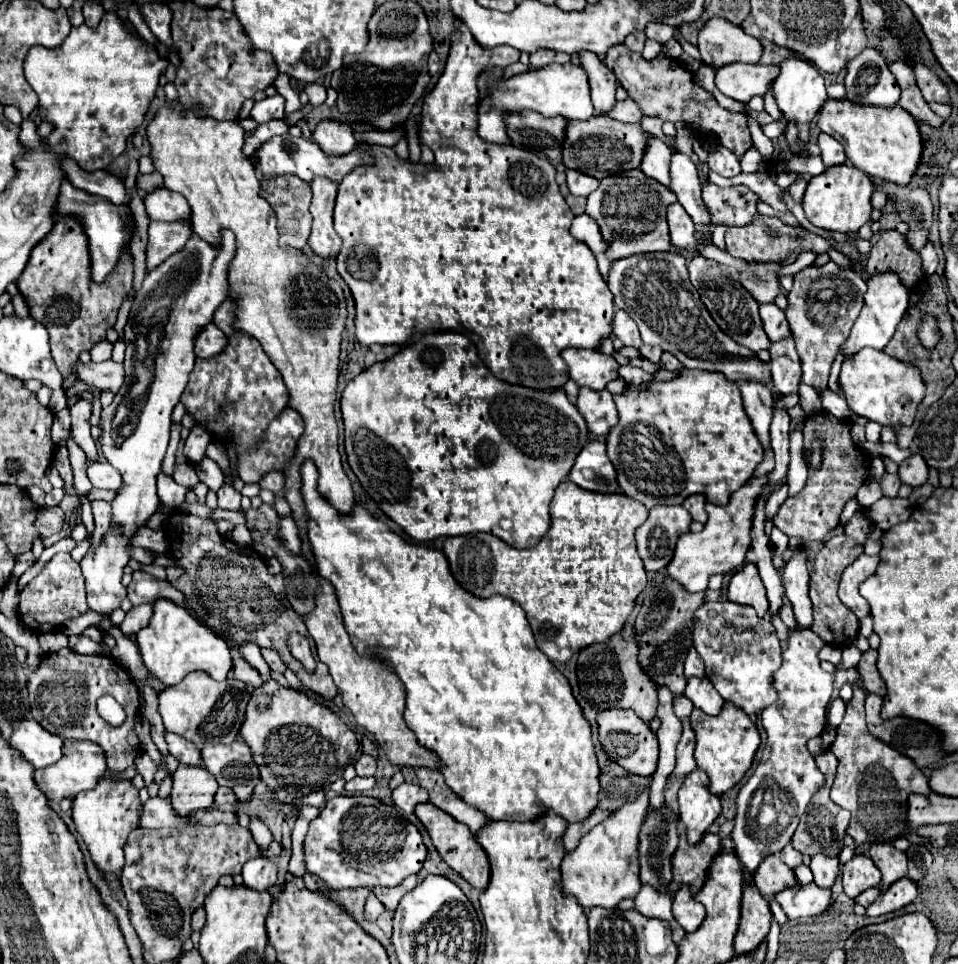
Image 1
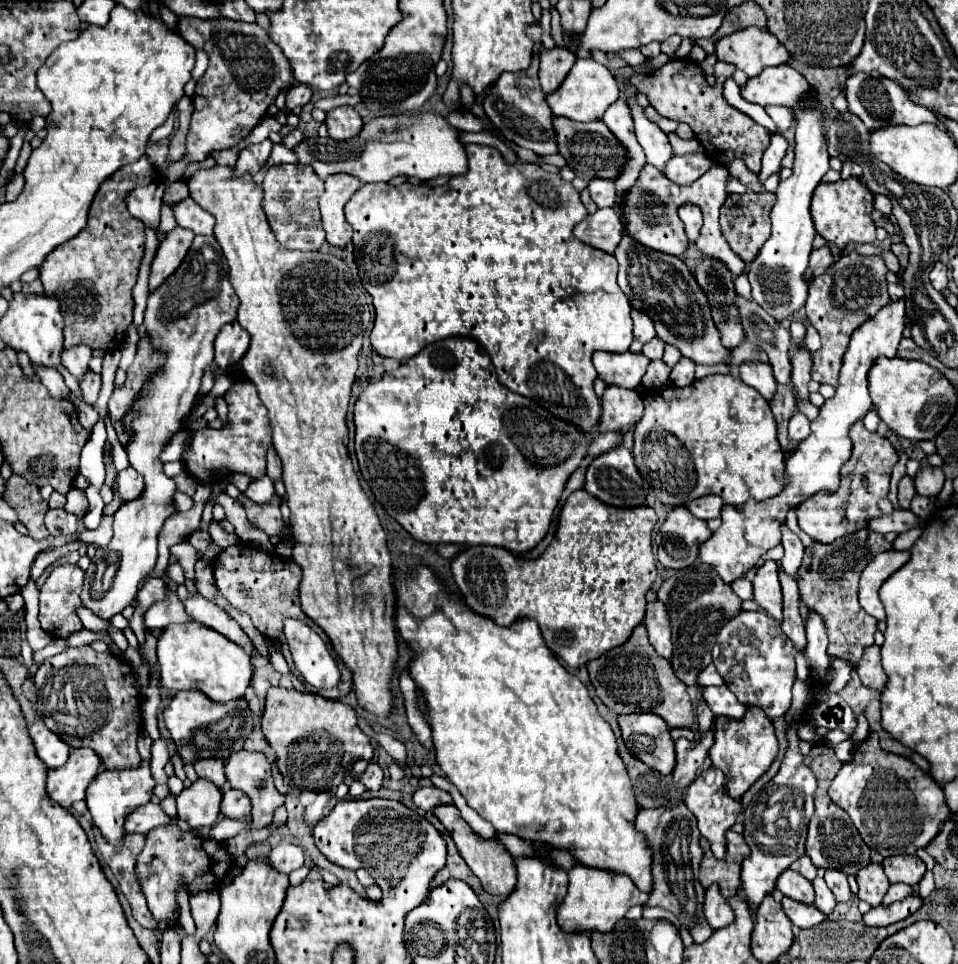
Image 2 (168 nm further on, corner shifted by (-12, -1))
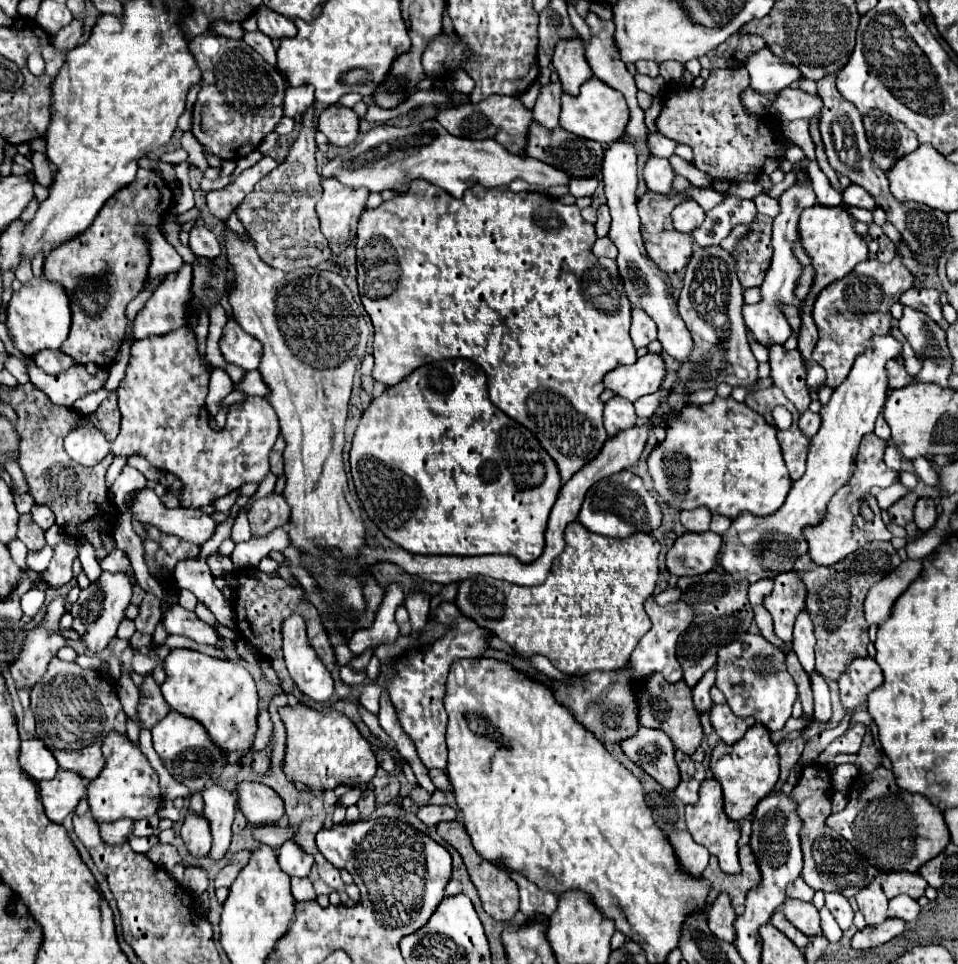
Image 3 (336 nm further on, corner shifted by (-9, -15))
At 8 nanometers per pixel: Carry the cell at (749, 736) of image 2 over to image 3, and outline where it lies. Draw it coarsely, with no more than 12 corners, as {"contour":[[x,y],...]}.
{"contour":[[762,723],[710,755],[724,811],[740,821],[774,789],[778,749]]}

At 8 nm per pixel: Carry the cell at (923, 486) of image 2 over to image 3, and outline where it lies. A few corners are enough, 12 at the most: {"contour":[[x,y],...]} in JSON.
{"contour":[[920,499],[914,515],[922,533],[930,531],[938,519],[936,501]]}

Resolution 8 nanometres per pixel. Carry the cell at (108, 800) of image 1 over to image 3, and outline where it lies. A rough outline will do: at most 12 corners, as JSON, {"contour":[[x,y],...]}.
{"contour":[[126,733],[104,737],[88,783],[96,821],[154,815],[158,773]]}

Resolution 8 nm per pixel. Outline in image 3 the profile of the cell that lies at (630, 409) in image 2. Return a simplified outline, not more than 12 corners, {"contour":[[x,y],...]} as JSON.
{"contour":[[612,397],[604,407],[610,437],[636,425],[634,405]]}

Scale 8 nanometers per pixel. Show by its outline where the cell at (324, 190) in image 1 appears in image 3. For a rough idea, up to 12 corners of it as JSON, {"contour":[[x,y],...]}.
{"contour":[[322,181],[316,205],[332,253],[356,237],[368,189]]}

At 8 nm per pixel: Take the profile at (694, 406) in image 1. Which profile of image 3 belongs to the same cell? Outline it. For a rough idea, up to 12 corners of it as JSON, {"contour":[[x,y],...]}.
{"contour":[[714,397],[648,457],[680,511],[782,507],[792,479],[768,425]]}

